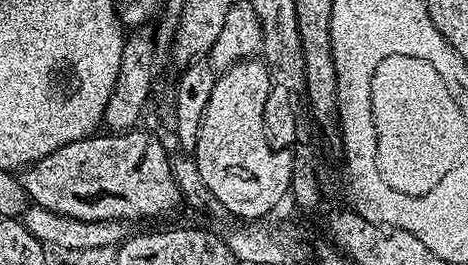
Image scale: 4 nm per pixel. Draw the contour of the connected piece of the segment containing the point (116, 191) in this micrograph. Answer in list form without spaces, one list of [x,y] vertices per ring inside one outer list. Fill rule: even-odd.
[[[133,130],[119,134],[103,134],[104,136],[100,136],[101,134],[93,134],[87,136],[84,140],[70,142],[66,146],[54,150],[54,154],[50,154],[41,160],[36,160],[33,164],[27,165],[27,167],[23,169],[22,183],[24,193],[27,194],[29,201],[31,201],[35,207],[54,210],[58,214],[66,214],[70,218],[78,218],[79,220],[126,220],[129,222],[137,222],[136,220],[160,220],[163,216],[168,216],[171,212],[178,211],[179,208],[182,208],[182,197],[178,190],[178,182],[174,182],[170,152],[167,152],[167,150],[160,145],[158,137],[151,136],[148,132],[140,131],[141,130]]]

